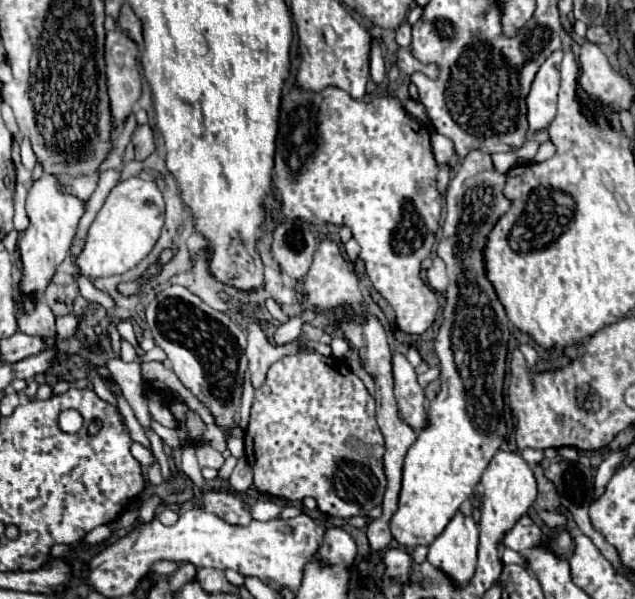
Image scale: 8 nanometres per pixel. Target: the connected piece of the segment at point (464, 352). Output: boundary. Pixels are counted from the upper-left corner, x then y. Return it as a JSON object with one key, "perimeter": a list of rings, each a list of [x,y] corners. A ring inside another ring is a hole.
{"perimeter":[[[473,150],[465,156],[459,172],[451,180],[445,200],[447,200],[447,218],[443,222],[443,234],[441,242],[437,246],[437,254],[447,264],[449,274],[449,288],[447,288],[447,304],[443,308],[443,324],[439,328],[439,334],[435,338],[435,352],[439,360],[443,360],[443,376],[441,376],[441,392],[427,408],[427,428],[417,432],[415,444],[409,448],[403,464],[403,486],[399,494],[399,510],[389,520],[389,528],[393,538],[403,546],[429,546],[449,524],[449,520],[455,516],[459,506],[473,496],[475,486],[481,480],[483,470],[499,450],[507,426],[503,418],[503,376],[505,376],[505,356],[507,356],[507,340],[509,340],[509,320],[505,316],[505,310],[501,302],[497,300],[497,294],[491,286],[491,282],[485,278],[485,266],[483,266],[483,248],[487,242],[487,234],[509,210],[509,200],[503,196],[505,186],[505,174],[499,174],[493,168],[491,156],[479,150]],[[455,360],[473,360],[471,374],[465,374],[467,378],[467,392],[463,386],[463,376]]]}

